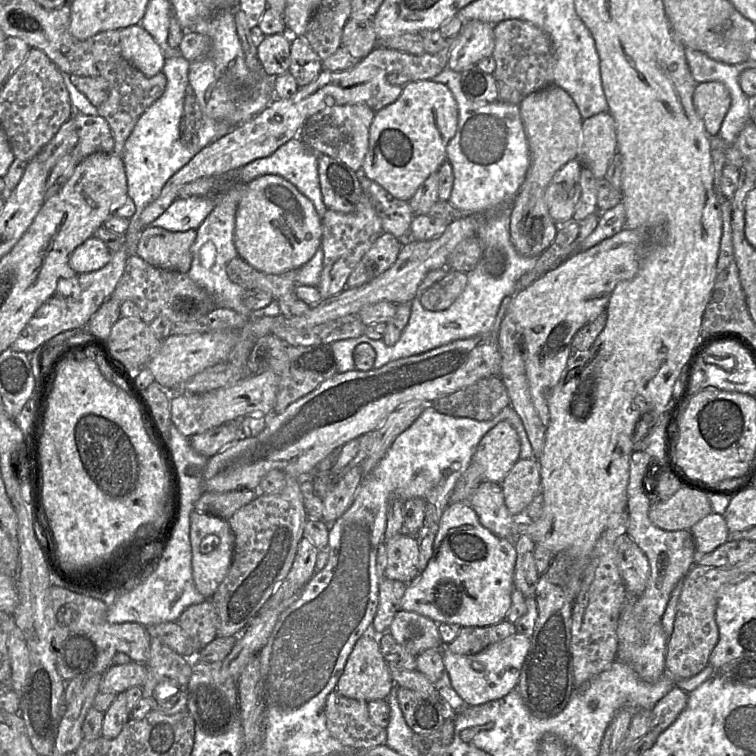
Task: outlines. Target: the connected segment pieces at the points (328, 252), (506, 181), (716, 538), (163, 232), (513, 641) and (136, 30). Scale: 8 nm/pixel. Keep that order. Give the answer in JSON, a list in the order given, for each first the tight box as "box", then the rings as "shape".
[{"box":[317,193,383,299],"shape":[[[362,193],[351,213],[340,213],[327,209],[322,219],[323,266],[317,285],[322,299],[335,296],[346,288],[346,282],[363,256],[383,234],[382,222],[369,197]]]},{"box":[331,66,538,373],"shape":[[[448,66],[431,80],[445,84],[458,105],[457,131],[446,148],[447,160],[451,163],[454,174],[449,202],[465,215],[488,213],[476,235],[483,246],[483,255],[476,267],[466,273],[468,282],[462,294],[446,310],[426,310],[418,296],[411,302],[408,323],[393,346],[365,335],[331,343],[338,373],[356,370],[353,353],[362,343],[369,344],[375,351],[372,369],[378,369],[388,362],[418,355],[455,340],[490,333],[494,329],[502,301],[506,297],[513,297],[517,281],[537,263],[538,257],[523,256],[517,252],[510,234],[508,207],[514,202],[531,161],[519,104],[502,101],[489,104],[473,102],[462,90],[461,74]]]},{"box":[690,512,730,555],"shape":[[[712,512],[690,529],[697,555],[712,552],[729,540],[730,532],[723,515]]]},{"box":[136,227,197,273],"shape":[[[145,227],[141,231],[136,245],[136,255],[152,266],[187,273],[192,261],[190,248],[196,239],[196,235],[197,229],[172,232],[161,227]]]},{"box":[441,633,530,706],"shape":[[[516,633],[474,655],[454,654],[447,649],[448,644],[444,644],[441,647],[442,659],[453,689],[470,706],[481,705],[505,696],[518,684],[530,648],[530,639]]]},{"box":[119,24,166,77],"shape":[[[139,24],[119,31],[124,59],[147,77],[158,75],[164,67],[166,58],[155,39]]]}]

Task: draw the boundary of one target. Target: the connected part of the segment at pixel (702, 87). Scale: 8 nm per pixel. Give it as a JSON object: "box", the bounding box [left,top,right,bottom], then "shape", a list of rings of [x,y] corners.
{"box":[693,81,731,136],"shape":[[[716,81],[697,84],[693,104],[708,135],[716,136],[731,105],[731,96],[726,86]]]}

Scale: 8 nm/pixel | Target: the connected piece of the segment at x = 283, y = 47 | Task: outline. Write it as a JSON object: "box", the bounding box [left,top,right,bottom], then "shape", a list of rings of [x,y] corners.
{"box":[258,33,290,77],"shape":[[[288,33],[260,37],[258,58],[267,75],[277,77],[289,71],[290,48]]]}

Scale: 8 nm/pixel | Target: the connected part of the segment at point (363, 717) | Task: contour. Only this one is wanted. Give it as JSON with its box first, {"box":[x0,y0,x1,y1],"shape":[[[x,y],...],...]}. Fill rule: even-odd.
{"box":[324,690,386,750],"shape":[[[333,690],[326,697],[324,711],[327,729],[345,748],[365,750],[386,743],[386,728],[371,721],[365,701],[347,698]]]}

